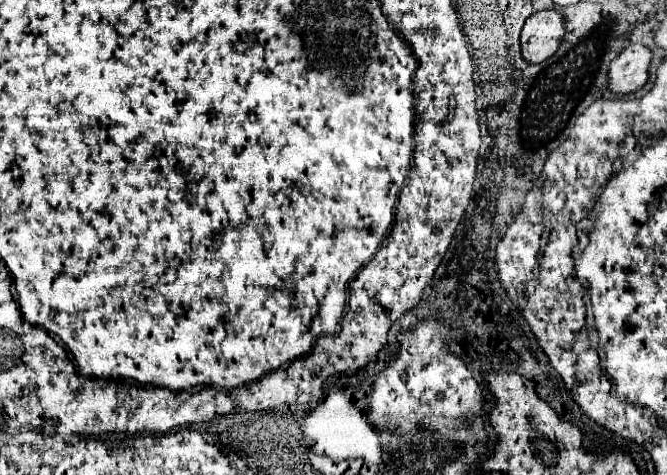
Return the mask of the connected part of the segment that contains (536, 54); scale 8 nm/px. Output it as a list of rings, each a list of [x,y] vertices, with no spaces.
[[[557,11],[533,13],[521,29],[521,53],[529,63],[541,63],[549,59],[561,45],[565,33],[563,17]]]

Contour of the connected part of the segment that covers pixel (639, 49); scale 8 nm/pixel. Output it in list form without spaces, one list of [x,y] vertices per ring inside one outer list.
[[[641,45],[625,47],[619,57],[609,63],[607,73],[607,91],[611,93],[635,93],[647,83],[647,71],[651,63],[651,51]]]

